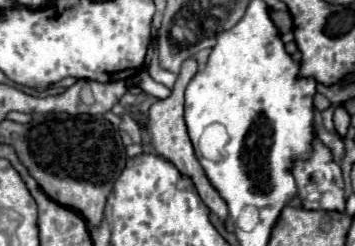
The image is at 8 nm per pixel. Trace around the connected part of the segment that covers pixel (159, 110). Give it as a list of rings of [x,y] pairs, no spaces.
[[[187,59],[181,67],[181,73],[177,77],[177,83],[173,87],[173,93],[171,97],[163,99],[163,101],[155,101],[149,109],[149,133],[151,133],[151,145],[155,147],[157,155],[161,155],[163,159],[171,161],[179,173],[191,177],[191,181],[195,183],[197,187],[197,193],[201,197],[201,201],[219,217],[219,221],[227,221],[229,213],[227,213],[227,205],[223,203],[221,195],[215,191],[215,187],[209,183],[201,163],[197,161],[195,157],[195,151],[193,151],[193,145],[191,145],[191,139],[187,135],[187,127],[185,127],[185,121],[183,121],[183,93],[185,93],[185,87],[189,85],[189,81],[193,79],[193,75],[197,73],[197,61],[195,59]]]

